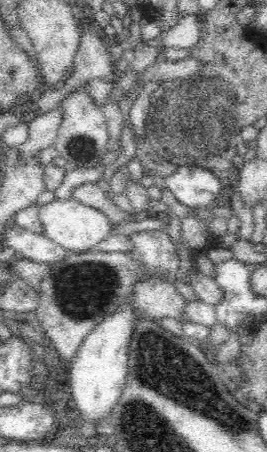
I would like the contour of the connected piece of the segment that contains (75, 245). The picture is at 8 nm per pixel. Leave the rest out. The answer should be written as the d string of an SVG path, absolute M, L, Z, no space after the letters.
M73 198L71 200L55 200L51 204L45 204L39 210L39 218L41 218L41 224L43 224L43 234L51 242L55 242L59 248L63 248L65 252L71 252L71 254L93 252L99 242L107 240L109 234L113 234L113 230L111 230L113 226L103 216L103 212L89 208L81 202L75 202Z

